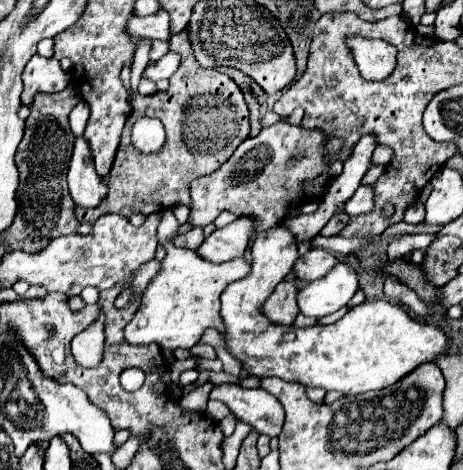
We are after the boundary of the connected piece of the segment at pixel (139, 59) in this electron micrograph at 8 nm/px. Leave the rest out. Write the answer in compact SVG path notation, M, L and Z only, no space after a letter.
M143 40L139 44L135 52L130 74L131 88L135 91L137 90L137 87L139 85L139 80L141 78L144 69L150 62L149 59L150 48L151 48L151 41Z

